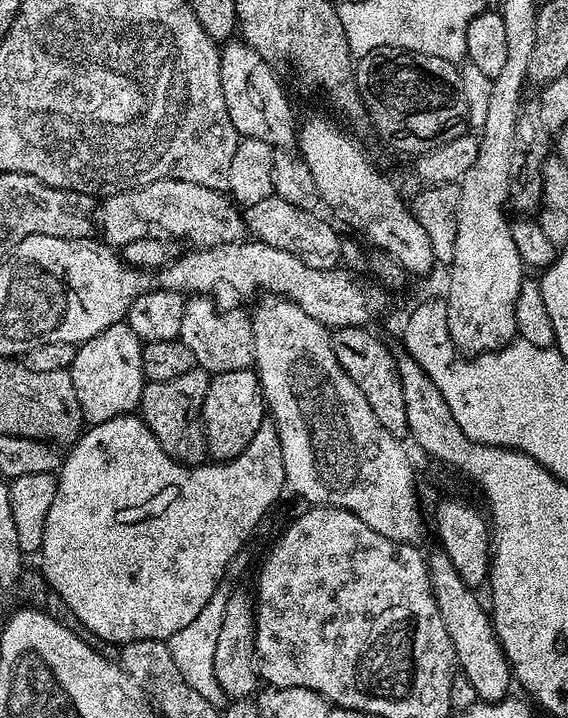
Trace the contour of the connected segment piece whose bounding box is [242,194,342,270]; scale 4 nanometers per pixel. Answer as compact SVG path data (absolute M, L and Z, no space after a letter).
M273 194L262 198L262 202L254 202L254 206L244 208L242 215L245 229L255 239L261 240L266 246L274 246L274 250L286 250L294 254L294 258L302 258L306 266L330 270L341 263L342 236L316 212L298 210L298 206L290 206L290 202Z

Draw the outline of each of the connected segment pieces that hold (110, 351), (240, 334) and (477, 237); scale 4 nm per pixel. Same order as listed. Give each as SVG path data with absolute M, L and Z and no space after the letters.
M126 322L102 330L102 334L77 347L70 371L74 394L78 394L78 406L82 406L82 414L89 425L127 416L139 409L140 395L146 383L142 370L143 349L144 344Z
M192 294L185 299L179 340L190 346L190 354L194 354L197 365L209 374L252 368L256 362L256 355L251 315L240 308L219 312L212 298L208 294Z
M496 140L479 141L480 149L474 164L458 181L460 186L458 210L456 211L458 234L454 242L454 258L450 265L452 273L448 276L448 293L446 293L450 338L453 345L464 354L494 352L497 348L503 348L516 336L514 306L518 298L518 290L526 278L526 265L518 254L518 246L514 246L509 217L504 217L504 204L506 208L510 200L508 195L510 186L508 152L514 154L514 147L496 148Z

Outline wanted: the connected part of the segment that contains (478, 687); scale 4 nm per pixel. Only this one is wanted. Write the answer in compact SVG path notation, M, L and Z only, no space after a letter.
M442 550L428 552L428 573L432 593L438 602L438 610L442 614L442 622L446 626L446 634L450 634L450 642L456 651L456 662L459 671L470 678L476 691L476 699L480 702L500 702L505 698L508 687L513 687L512 667L508 664L506 654L500 645L496 631L492 629L492 618L487 607L480 605L477 593L454 570L450 558Z

